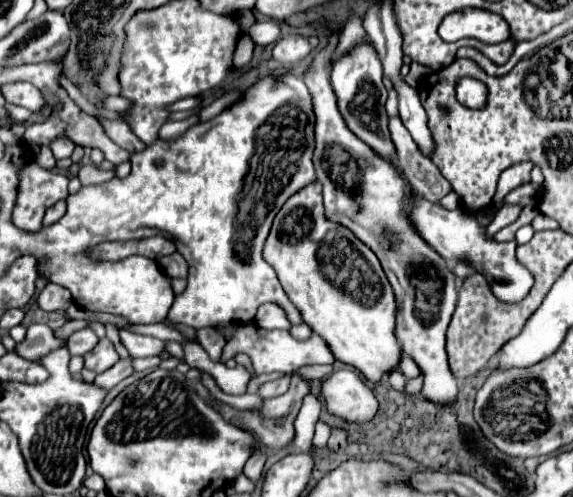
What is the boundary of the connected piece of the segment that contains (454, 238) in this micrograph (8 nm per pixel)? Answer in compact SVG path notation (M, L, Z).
M414 196L412 206L408 208L408 216L412 218L416 230L420 230L422 238L448 262L466 262L472 268L476 268L478 274L482 274L488 280L488 286L492 294L504 302L504 304L516 304L526 298L530 292L534 278L528 272L526 266L522 266L516 258L517 243L496 242L486 234L486 228L478 222L474 212L468 212L466 208L456 208L456 210L444 210L440 204L426 202L420 196Z

